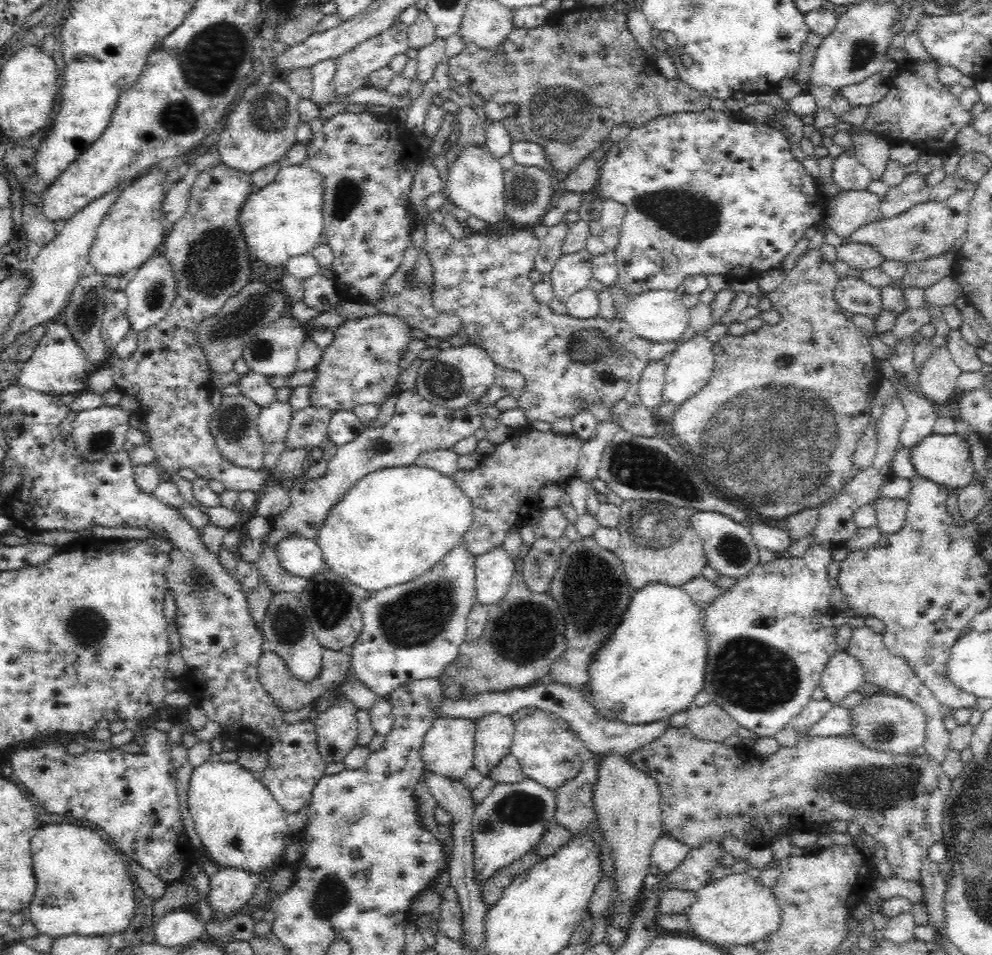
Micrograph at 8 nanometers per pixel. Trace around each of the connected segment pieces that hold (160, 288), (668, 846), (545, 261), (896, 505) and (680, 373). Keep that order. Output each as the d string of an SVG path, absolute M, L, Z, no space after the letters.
M159 252L150 260L144 262L130 277L125 285L125 294L128 299L125 317L134 332L140 333L148 330L152 325L162 320L171 305L173 297L173 282L171 270Z
M662 834L652 845L649 864L658 868L658 876L666 876L676 870L687 856L690 856L691 849L679 840Z
M559 222L550 227L548 234L541 239L539 256L535 261L535 268L541 274L552 272L558 260L563 256L563 245L567 235L567 223Z
M882 495L875 500L878 511L878 528L884 535L896 534L906 524L906 514L910 508L910 501L904 497L892 497Z
M697 333L696 336L690 339L681 339L676 344L674 350L667 356L668 368L662 391L664 403L674 404L677 408L703 389L711 376L715 363L712 346L713 343L703 333Z

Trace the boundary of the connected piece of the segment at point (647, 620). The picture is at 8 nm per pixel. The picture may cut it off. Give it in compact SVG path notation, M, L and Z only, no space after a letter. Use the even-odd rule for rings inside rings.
M656 583L635 592L633 604L629 609L629 614L625 620L630 622L623 622L620 629L615 636L608 642L607 646L597 655L595 662L591 665L590 678L590 702L598 707L598 713L602 713L605 717L618 718L624 720L627 724L650 724L652 722L662 722L690 708L694 702L694 698L704 690L704 682L706 682L706 672L709 660L710 640L712 634L708 633L706 607L703 604L696 603L686 590L682 587L670 586L663 583Z

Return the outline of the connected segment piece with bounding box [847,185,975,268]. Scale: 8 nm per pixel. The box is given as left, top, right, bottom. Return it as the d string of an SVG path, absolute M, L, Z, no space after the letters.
M968 185L967 189L959 191L944 201L930 199L911 206L896 216L881 216L853 230L847 241L872 247L882 262L898 262L907 268L911 265L922 265L951 252L954 243L964 237L968 205L974 191L975 185Z

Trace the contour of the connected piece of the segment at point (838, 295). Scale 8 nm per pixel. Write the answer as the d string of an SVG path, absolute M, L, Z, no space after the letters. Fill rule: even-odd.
M857 272L839 279L835 286L834 298L844 311L868 316L875 321L885 312L882 289L868 284Z

